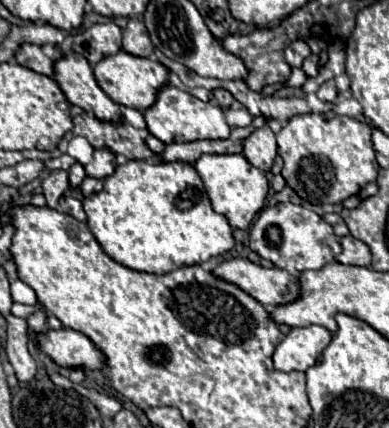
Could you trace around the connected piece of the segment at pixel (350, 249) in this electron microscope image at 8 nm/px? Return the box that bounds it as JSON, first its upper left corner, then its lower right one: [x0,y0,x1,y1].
[336,235,372,267]

